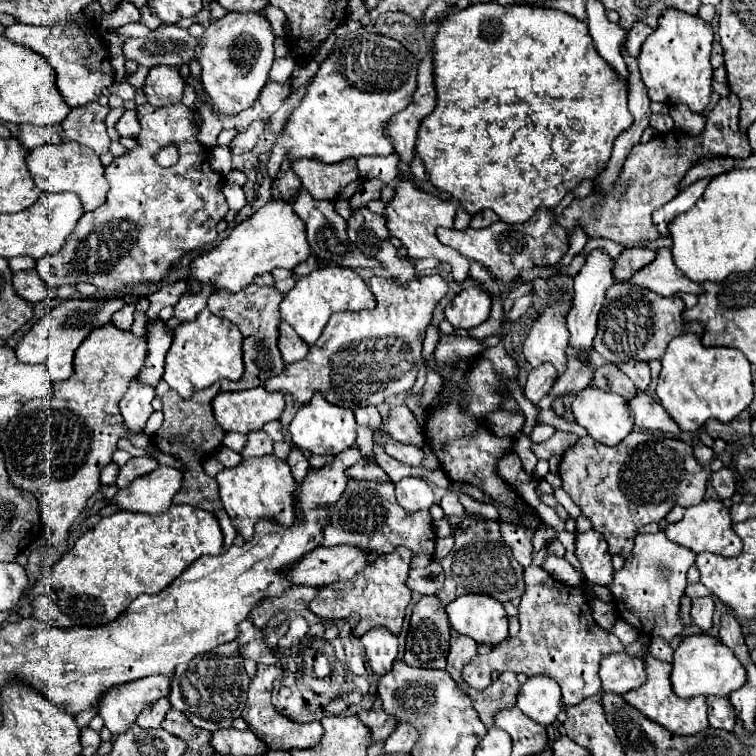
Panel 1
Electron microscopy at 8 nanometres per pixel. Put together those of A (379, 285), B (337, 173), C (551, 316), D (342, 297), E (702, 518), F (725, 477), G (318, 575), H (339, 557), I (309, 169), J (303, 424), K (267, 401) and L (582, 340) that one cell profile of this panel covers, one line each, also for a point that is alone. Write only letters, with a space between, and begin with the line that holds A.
A
B I
C
D
E
F
G H
J
K
L

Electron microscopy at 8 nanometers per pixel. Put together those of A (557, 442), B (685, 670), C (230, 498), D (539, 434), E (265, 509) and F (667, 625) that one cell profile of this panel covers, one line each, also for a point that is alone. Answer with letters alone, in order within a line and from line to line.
A
B
C E
D
F

